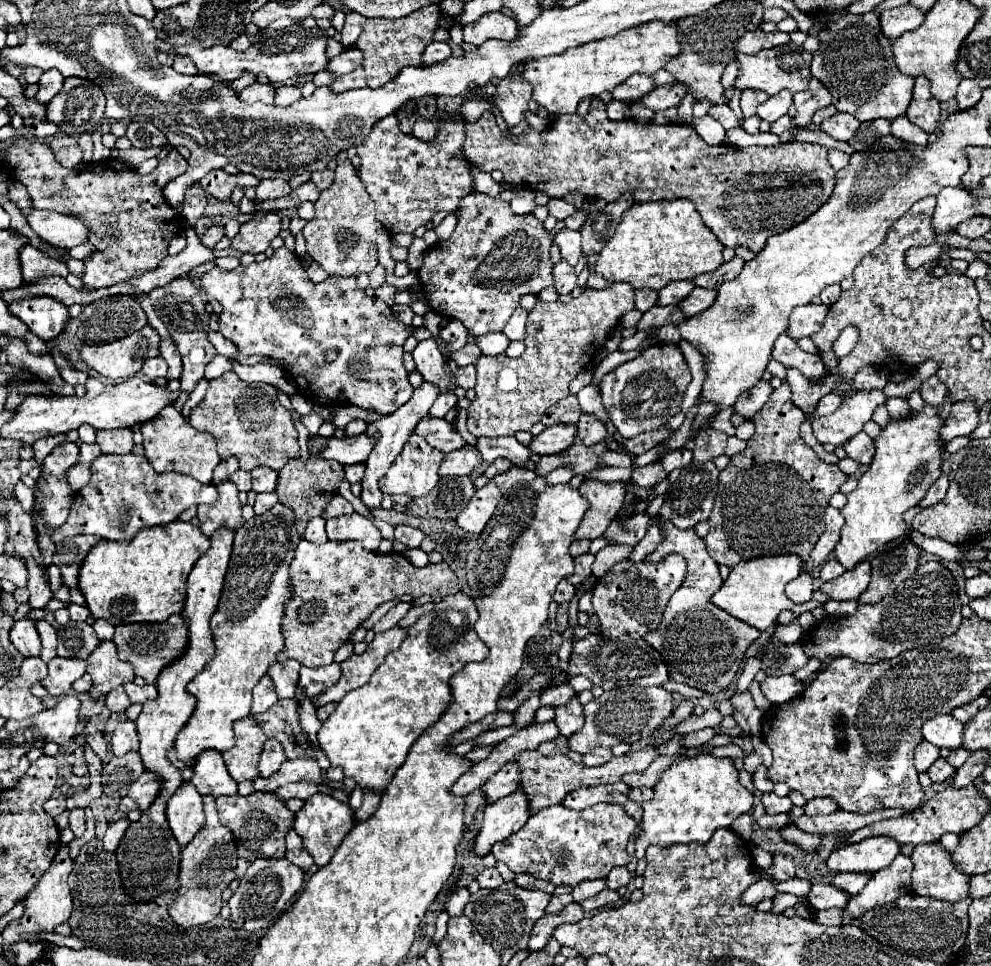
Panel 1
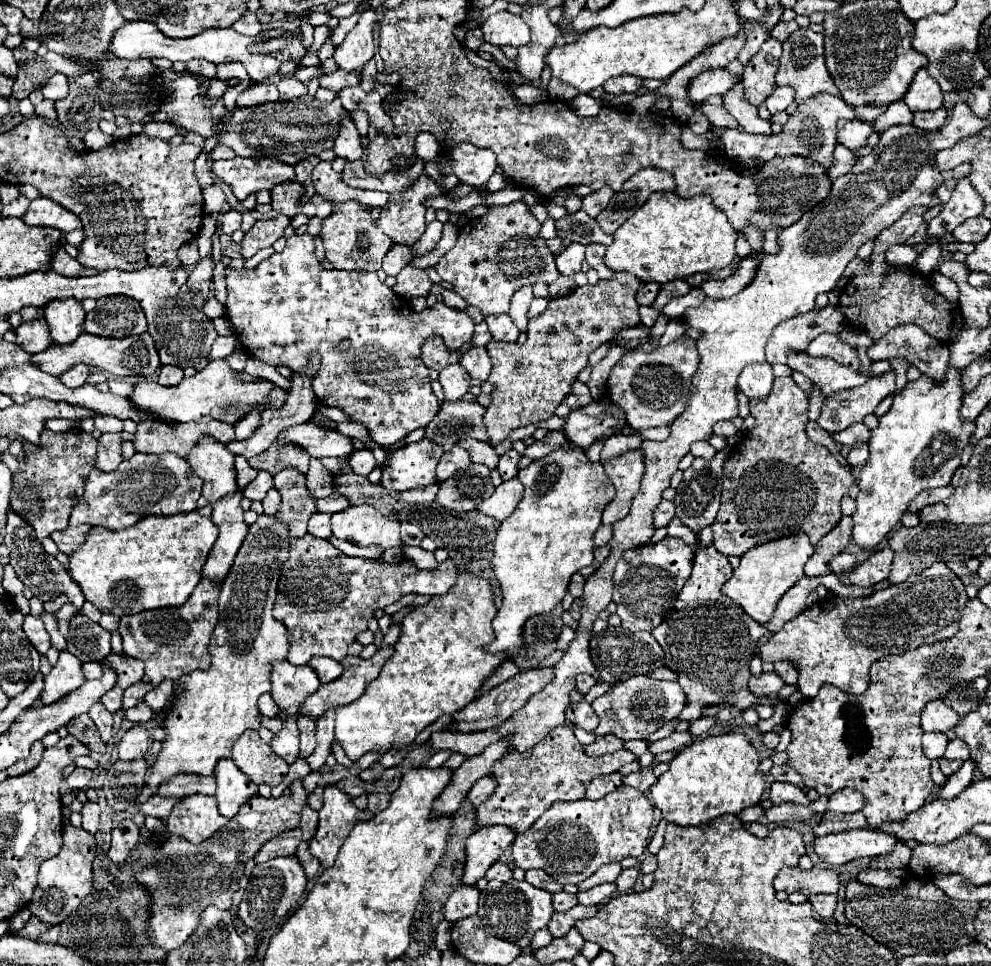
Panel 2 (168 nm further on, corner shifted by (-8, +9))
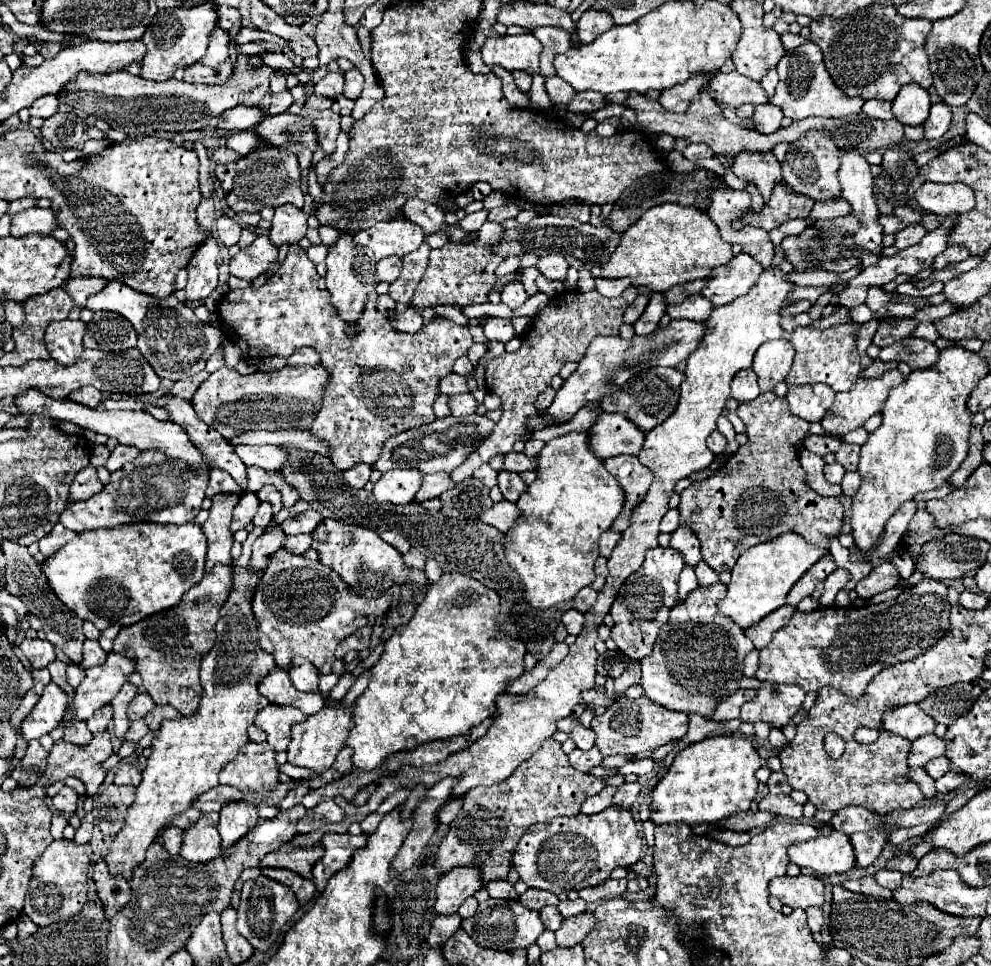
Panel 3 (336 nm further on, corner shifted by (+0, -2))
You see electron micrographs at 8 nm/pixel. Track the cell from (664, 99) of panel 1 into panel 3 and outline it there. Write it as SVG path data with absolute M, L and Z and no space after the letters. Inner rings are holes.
M716 72L716 76L708 82L708 90L716 96L716 102L720 106L726 106L732 110L746 102L754 106L768 102L760 82L754 82L738 72L730 72L730 74Z

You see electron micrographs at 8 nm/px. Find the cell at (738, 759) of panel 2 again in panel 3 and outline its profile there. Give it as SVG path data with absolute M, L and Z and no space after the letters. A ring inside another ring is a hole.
M714 736L680 750L666 776L656 784L650 802L650 820L660 824L702 824L720 822L750 808L756 790L756 770L760 758L752 742L744 736Z

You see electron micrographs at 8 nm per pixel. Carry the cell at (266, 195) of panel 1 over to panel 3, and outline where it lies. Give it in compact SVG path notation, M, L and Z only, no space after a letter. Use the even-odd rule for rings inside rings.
M284 204L280 208L274 208L272 228L270 228L270 240L272 244L280 246L284 242L296 244L300 238L306 236L306 220L308 214L302 208L296 208L294 204Z

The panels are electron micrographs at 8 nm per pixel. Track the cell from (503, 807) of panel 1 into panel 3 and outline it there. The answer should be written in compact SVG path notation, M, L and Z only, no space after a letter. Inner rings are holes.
M460 866L446 872L436 886L436 912L438 914L454 914L460 904L480 890L484 884L480 880L480 868L476 866Z

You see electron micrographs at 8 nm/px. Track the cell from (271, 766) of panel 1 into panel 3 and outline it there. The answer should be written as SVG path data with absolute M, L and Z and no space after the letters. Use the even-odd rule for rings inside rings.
M266 706L258 712L254 724L268 734L268 744L274 748L276 762L286 764L286 748L290 744L290 726L306 720L306 714L292 706Z

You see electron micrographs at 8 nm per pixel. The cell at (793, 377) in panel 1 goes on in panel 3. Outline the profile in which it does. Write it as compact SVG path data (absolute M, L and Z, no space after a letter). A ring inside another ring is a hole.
M904 338L898 340L896 344L882 348L880 350L880 360L896 360L896 362L906 362L912 370L926 370L928 366L934 366L938 362L940 350L934 346L934 342L922 340L922 338Z

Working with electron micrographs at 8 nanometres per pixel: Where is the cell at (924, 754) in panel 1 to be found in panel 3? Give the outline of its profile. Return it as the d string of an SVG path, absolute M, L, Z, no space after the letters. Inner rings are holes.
M928 734L928 736L922 736L920 740L912 742L912 748L908 754L908 764L912 764L912 768L922 768L924 764L928 764L930 760L934 760L942 754L944 754L944 740L938 738L936 734Z

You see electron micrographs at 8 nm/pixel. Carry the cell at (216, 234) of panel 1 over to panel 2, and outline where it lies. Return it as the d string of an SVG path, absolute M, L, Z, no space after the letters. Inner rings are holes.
M228 211L222 221L222 231L226 235L232 235L236 229L240 229L240 225L242 225L242 215L238 211Z

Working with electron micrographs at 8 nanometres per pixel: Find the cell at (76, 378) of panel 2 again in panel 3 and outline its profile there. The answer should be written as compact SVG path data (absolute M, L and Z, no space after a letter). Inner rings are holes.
M84 386L84 388L78 388L76 392L72 392L68 398L78 404L84 404L88 408L96 408L98 402L102 400L102 394L100 394L100 390L92 388L92 386Z

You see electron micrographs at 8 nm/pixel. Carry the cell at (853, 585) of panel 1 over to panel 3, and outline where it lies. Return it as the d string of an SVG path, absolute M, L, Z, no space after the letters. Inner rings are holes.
M884 560L876 568L872 568L872 572L866 578L862 578L856 584L854 592L860 598L870 598L870 596L874 596L878 592L884 592L888 588L894 588L898 584L898 580L900 580L900 574L898 574L896 566L892 562L888 562L888 560Z

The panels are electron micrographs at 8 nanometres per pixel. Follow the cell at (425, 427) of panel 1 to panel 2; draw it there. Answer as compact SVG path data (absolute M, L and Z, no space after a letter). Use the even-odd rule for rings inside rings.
M462 439L458 445L462 445L468 451L472 463L482 463L488 469L498 467L500 457L496 455L496 451L488 443L482 443L482 441L476 441L476 439Z

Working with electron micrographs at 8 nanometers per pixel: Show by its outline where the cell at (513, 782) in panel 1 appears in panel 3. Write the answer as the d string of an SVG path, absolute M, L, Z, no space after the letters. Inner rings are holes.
M462 796L448 800L448 802L442 806L442 810L440 810L440 814L438 814L438 820L440 820L442 824L450 824L450 822L460 814L460 808L462 808Z

